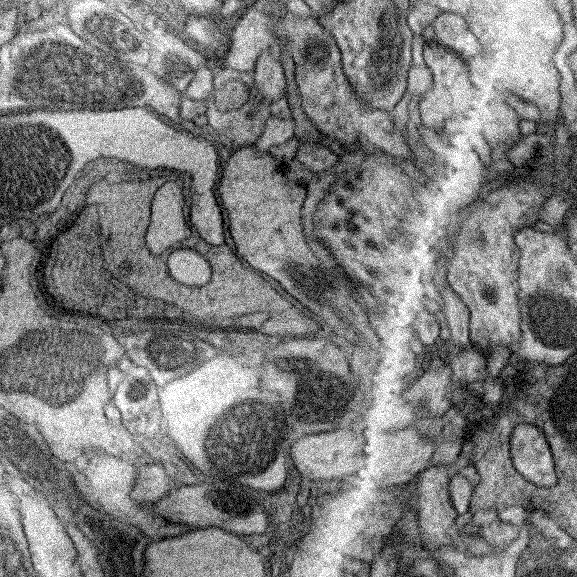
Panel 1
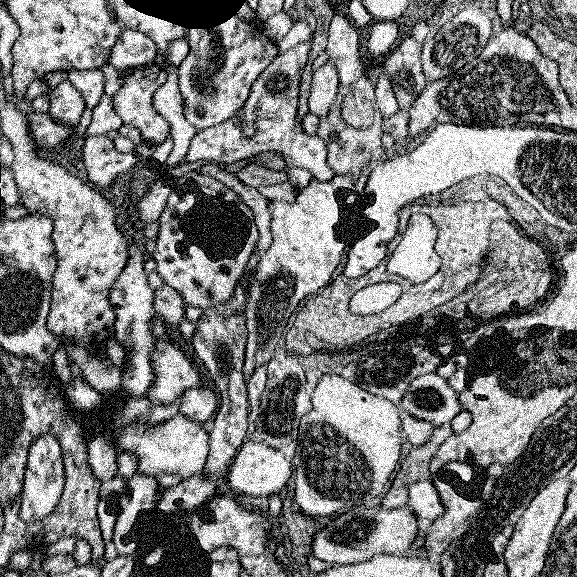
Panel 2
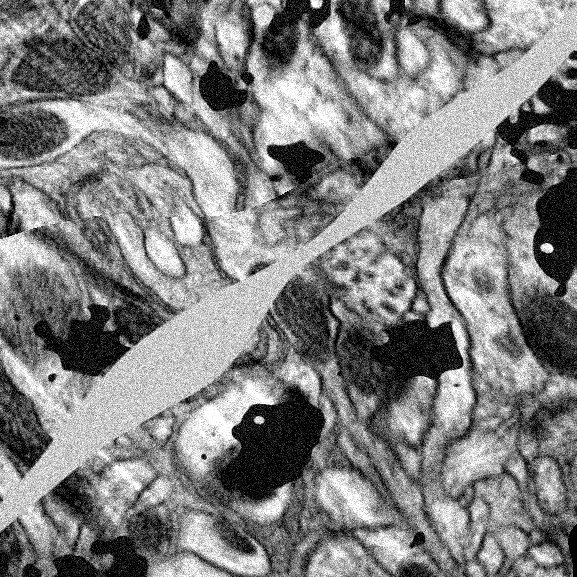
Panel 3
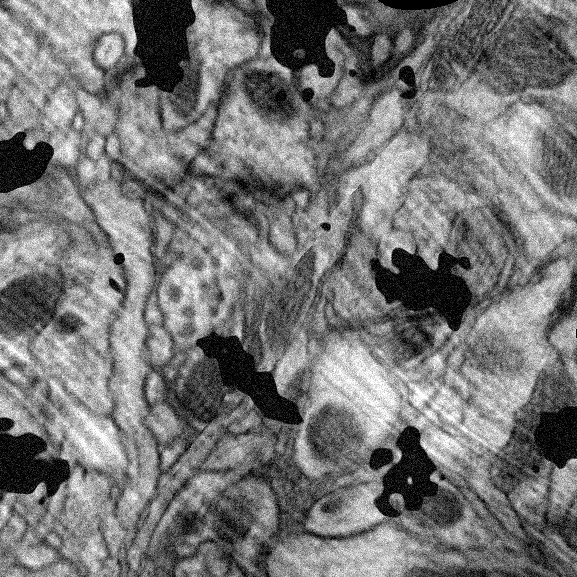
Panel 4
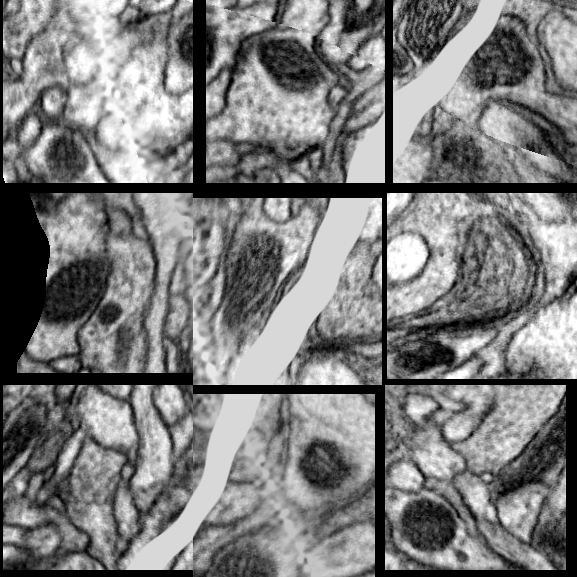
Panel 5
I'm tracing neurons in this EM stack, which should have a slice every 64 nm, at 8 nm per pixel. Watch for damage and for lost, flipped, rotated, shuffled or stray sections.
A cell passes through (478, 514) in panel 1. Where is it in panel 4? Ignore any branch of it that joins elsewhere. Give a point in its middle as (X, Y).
(56, 575)

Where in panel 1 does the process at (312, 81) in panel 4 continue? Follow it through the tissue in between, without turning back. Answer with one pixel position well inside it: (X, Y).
(270, 87)

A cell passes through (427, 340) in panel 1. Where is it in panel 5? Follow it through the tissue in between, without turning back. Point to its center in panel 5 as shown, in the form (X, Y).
(178, 313)

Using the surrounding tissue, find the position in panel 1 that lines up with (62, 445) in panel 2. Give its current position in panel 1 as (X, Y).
(512, 431)

